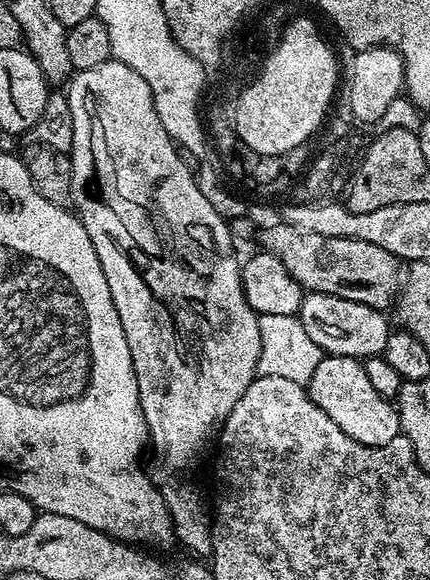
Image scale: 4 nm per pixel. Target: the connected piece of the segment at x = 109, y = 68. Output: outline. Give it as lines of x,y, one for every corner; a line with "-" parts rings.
108,59
102,65
94,65
94,69
86,69
85,71
75,72
69,78
66,84
66,94
70,101
70,117
74,117
74,141
72,142
72,197
70,200
71,206
74,208
74,214
79,219
81,225
86,229
86,233
90,237
90,241
94,245
94,253
98,253
98,261
102,265
102,273
106,273
106,285
110,285
110,297
114,301
114,309
118,309
118,318
122,320
122,333
126,333
126,345
130,345
130,357
134,361
134,373
138,377
138,397
142,405
142,413
144,414
144,424
146,432
152,438
152,447
156,450
156,459
160,462
160,467
165,471
164,483
159,484
160,495
164,498
164,503
168,506
168,515
172,518
172,530
177,540
181,539
190,550
193,551
193,556
208,557
212,553
212,520
213,516
204,508
204,503
200,500
200,495
196,492
196,487
192,483
184,483
184,474
187,471
192,471
204,459
204,454
208,451
208,442
215,440
219,436
220,430
224,427
226,417
230,417
230,409
234,409
234,405
238,405
238,401
242,397
242,393
246,393
246,389
250,389
252,380
257,376
257,367
259,365
259,353
262,349
262,335
259,332
259,319
256,310
252,308
246,301
244,296
244,286
242,285
242,277
240,276
240,269
242,266
241,256
236,256
236,247
232,244
232,231
229,220
224,218
214,209
210,201
202,195
202,189
199,188
197,183
197,176
194,174
193,168
187,167
184,164
185,156
178,150
177,144
173,143
172,138
166,133
166,129
162,125
162,121
158,121
158,113
154,109
154,97
150,85
146,85
146,81
142,81
142,77
138,77
138,73
134,73
134,69
130,69
130,65
120,63
116,59

